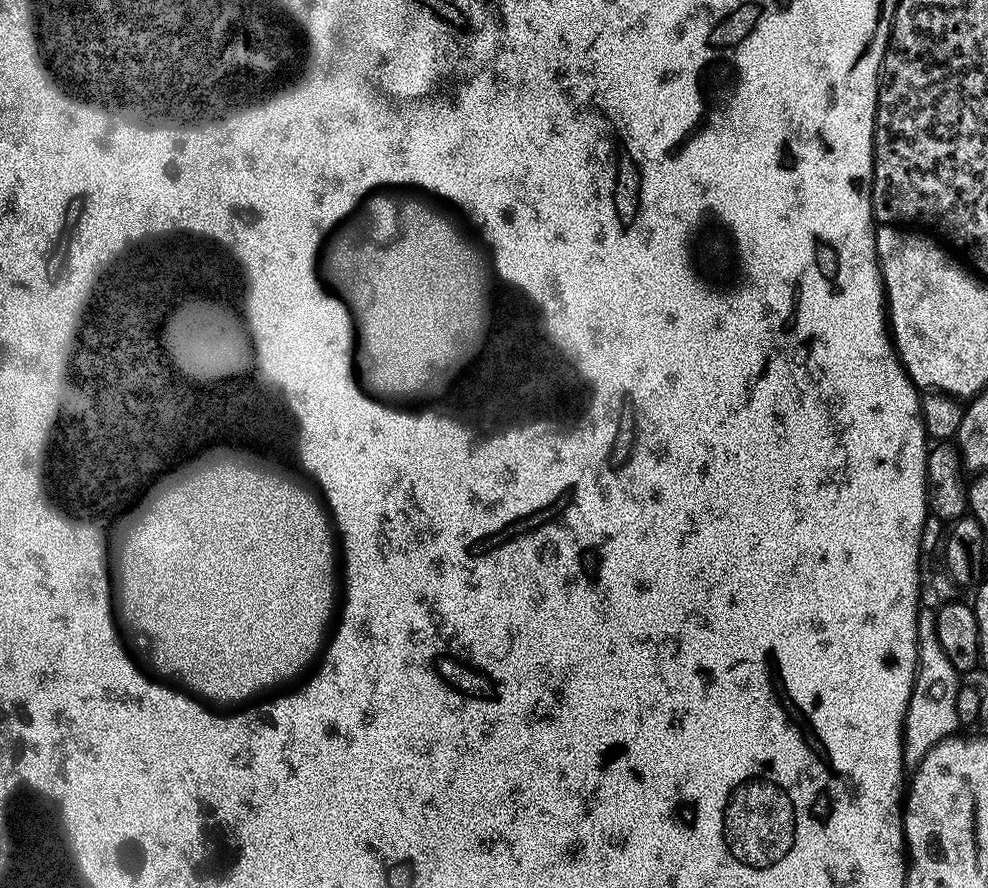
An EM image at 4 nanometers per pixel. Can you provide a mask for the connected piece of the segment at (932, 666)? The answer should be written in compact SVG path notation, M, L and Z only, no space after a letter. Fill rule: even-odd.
M928 606L921 607L918 618L918 658L916 659L916 677L910 694L910 702L904 719L904 762L915 766L938 742L947 736L957 735L961 727L958 718L958 690L962 680L956 667L946 658L942 642L938 642L936 633L936 613Z

